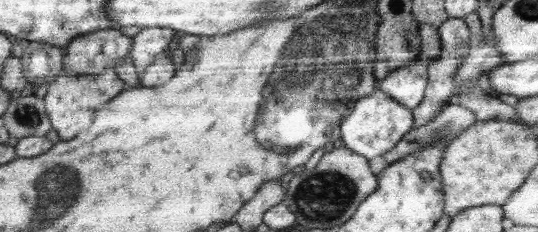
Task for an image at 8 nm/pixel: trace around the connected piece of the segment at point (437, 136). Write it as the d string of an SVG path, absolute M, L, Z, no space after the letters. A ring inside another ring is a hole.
M449 102L429 123L409 130L396 148L384 156L371 158L370 168L374 174L380 174L383 168L413 152L424 150L438 142L449 144L474 121L474 113L469 108Z

